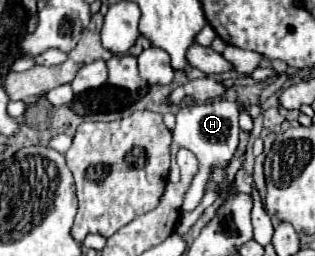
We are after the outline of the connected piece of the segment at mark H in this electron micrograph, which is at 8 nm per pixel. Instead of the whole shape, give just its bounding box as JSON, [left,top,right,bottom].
[170,98,238,210]

